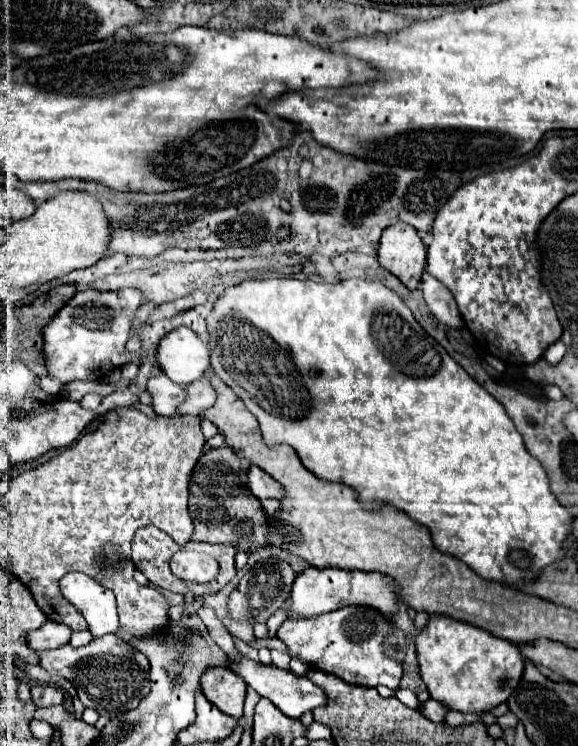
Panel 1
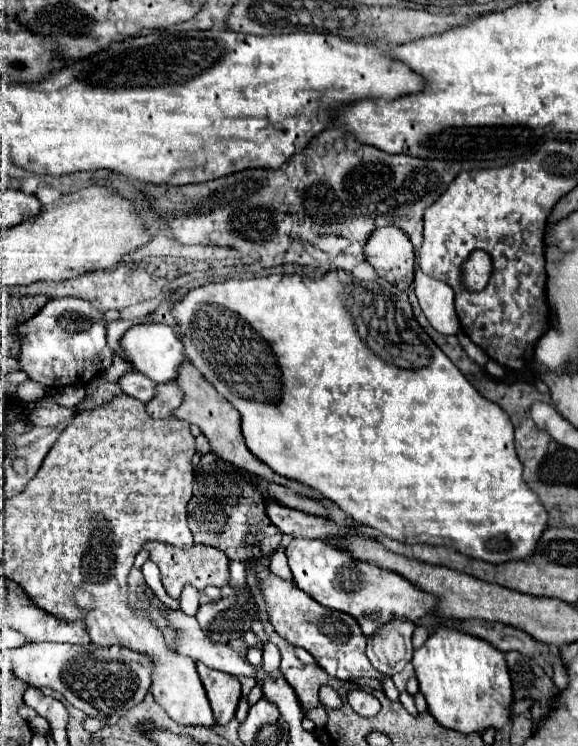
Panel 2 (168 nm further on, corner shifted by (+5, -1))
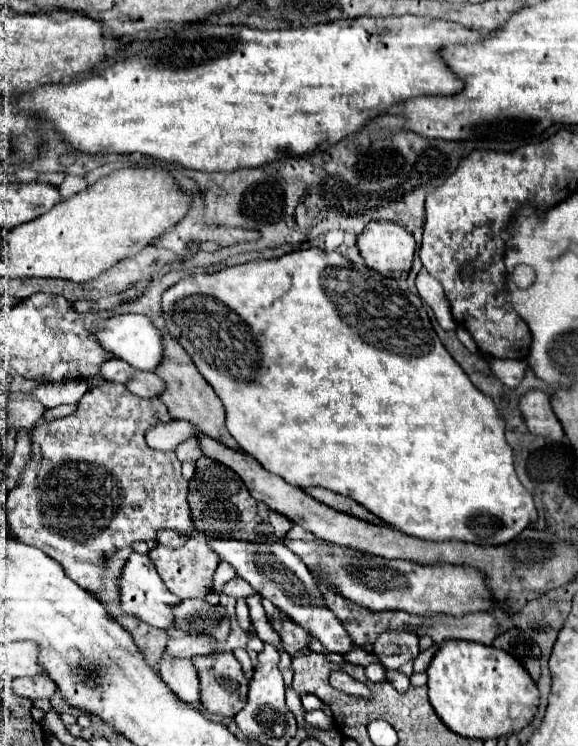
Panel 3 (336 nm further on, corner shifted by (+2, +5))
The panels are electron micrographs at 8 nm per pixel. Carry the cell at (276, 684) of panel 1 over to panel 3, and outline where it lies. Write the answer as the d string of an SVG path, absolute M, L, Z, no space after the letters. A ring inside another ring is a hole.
M138 551L130 553L130 557L118 577L118 587L120 587L120 607L124 613L134 615L136 619L140 619L152 627L158 627L158 629L168 629L174 625L172 607L180 599L166 589L166 585L162 583L160 575L148 555L142 555Z

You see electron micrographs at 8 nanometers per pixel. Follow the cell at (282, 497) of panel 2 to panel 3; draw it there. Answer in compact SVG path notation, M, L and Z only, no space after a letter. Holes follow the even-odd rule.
M308 487L306 489L308 495L312 495L314 499L322 501L324 505L336 509L336 511L342 511L342 513L348 513L348 515L354 515L362 521L368 521L368 523L378 523L378 525L386 525L384 521L380 521L376 515L372 515L368 509L364 509L362 505L358 505L354 499L350 497L344 497L344 495L338 495L338 493L332 493L328 489L322 489L322 487Z

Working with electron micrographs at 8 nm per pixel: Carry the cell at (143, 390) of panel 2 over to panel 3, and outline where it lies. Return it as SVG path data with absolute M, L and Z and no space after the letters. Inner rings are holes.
M108 359L100 371L100 375L106 381L116 381L116 383L126 383L132 377L132 373L134 373L134 367L130 367L122 359Z

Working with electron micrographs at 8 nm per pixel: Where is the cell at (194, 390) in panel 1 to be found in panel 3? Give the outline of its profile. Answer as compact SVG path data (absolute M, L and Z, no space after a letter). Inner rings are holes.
M136 371L132 375L132 381L126 383L128 391L132 391L138 397L150 399L156 397L158 393L164 391L164 381L156 375L156 373L148 373L148 371Z

